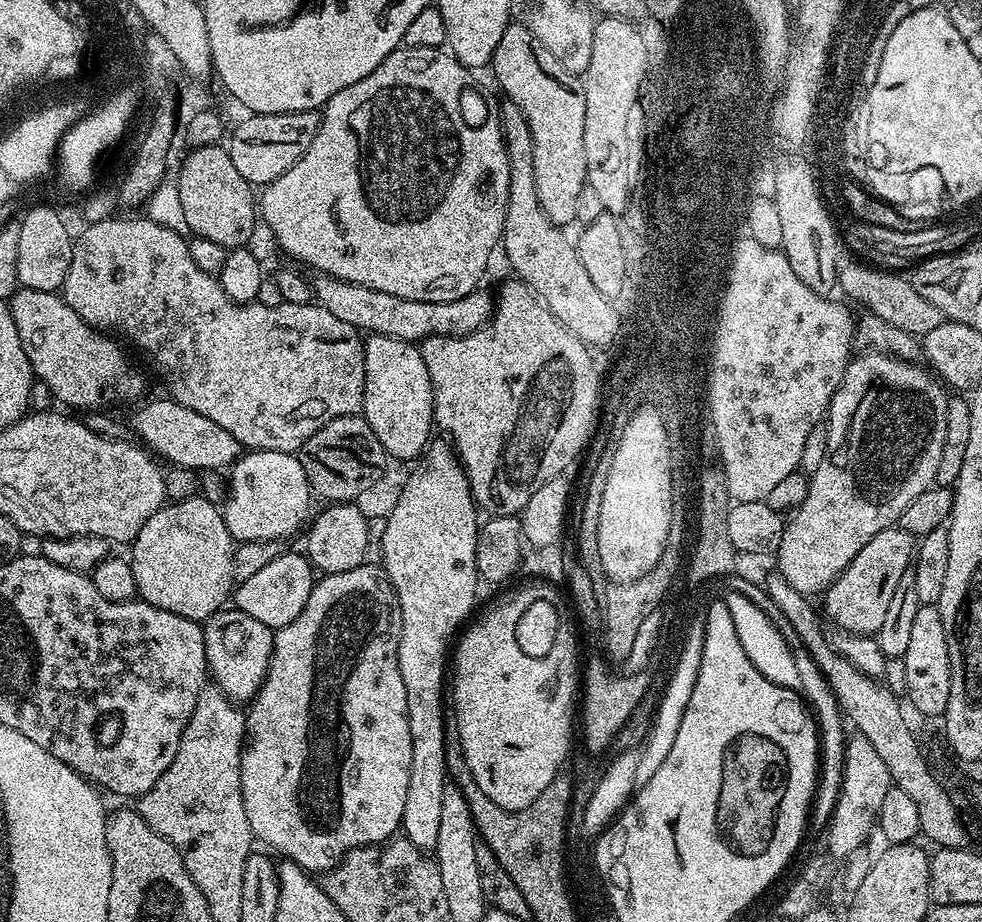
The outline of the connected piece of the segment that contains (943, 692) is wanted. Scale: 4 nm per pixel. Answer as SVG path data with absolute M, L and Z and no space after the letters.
M922 604L918 614L914 614L910 642L906 645L906 654L902 658L904 664L904 692L908 700L924 716L943 717L946 702L950 702L950 650L946 650L946 626L942 626L942 614L934 604Z

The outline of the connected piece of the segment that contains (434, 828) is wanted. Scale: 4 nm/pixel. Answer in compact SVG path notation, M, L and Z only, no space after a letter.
M429 443L422 459L419 461L420 469L404 484L404 489L396 496L396 505L384 524L384 533L380 536L380 552L384 555L382 567L388 575L388 581L394 586L398 606L402 610L402 634L398 638L398 670L402 670L402 686L406 686L406 714L410 722L410 786L406 786L406 810L402 810L402 832L406 839L414 846L425 850L435 849L438 842L438 822L442 815L442 794L450 782L448 775L448 763L446 762L446 677L450 672L450 649L453 647L453 637L465 627L466 621L473 615L472 607L476 604L476 584L478 585L478 573L476 571L476 539L480 533L480 524L476 520L478 505L472 496L472 487L468 484L468 475L464 472L464 466L456 454L451 443Z

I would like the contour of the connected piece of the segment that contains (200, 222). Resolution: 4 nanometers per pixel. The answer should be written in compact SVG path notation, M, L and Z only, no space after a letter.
M219 143L193 147L188 153L180 168L180 177L174 180L178 198L182 198L188 232L210 238L210 242L218 242L218 246L229 250L245 247L256 228L256 220L258 224L258 200L253 185L238 174L234 162L230 162L227 147Z

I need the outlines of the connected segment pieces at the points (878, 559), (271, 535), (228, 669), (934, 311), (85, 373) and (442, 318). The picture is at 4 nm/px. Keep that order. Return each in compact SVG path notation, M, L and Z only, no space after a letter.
M898 526L882 530L882 534L874 534L874 538L858 550L848 568L842 570L840 577L822 593L823 615L828 615L840 632L875 636L878 630L882 630L882 621L886 619L890 601L894 599L894 590L898 590L898 582L902 582L902 574L910 571L914 563L917 543L917 537Z
M251 449L236 460L228 475L230 488L222 511L227 530L235 541L264 543L282 540L307 521L312 491L295 453Z
M223 608L205 621L203 630L208 671L209 675L216 679L217 687L235 703L251 701L268 672L275 636L273 629L240 609Z
M855 262L839 269L838 288L849 296L849 301L857 300L861 309L873 312L878 318L890 322L890 326L898 326L898 330L906 330L913 338L922 338L934 330L938 325L945 323L942 310L938 306L926 302L918 290L914 290L911 279L902 278L903 275L895 271L881 270L878 267L869 266L864 262Z
M17 287L10 297L10 307L14 326L18 326L18 338L22 338L22 350L26 350L26 358L30 358L33 377L47 384L59 403L61 400L72 408L96 412L99 408L112 408L115 404L126 403L132 388L139 386L138 377L128 377L128 356L119 348L121 345L111 335L97 332L82 318L78 318L78 314L74 314L74 310L70 310L64 301L63 295Z
M316 274L310 280L315 303L330 310L334 318L350 322L361 333L389 336L399 340L419 342L427 336L465 336L487 324L494 311L493 297L477 290L454 302L414 302L410 298L394 298L382 290L370 290L361 284L336 280L332 276Z

